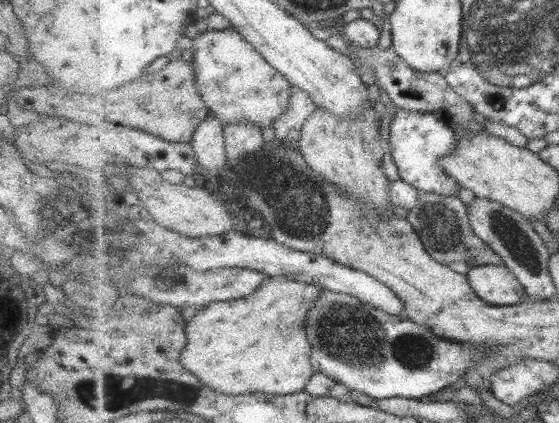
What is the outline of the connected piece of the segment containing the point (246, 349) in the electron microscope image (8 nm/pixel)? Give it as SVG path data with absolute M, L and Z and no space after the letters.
M270 276L255 293L246 298L210 303L187 323L186 333L189 344L183 351L183 365L193 375L197 375L205 385L226 394L265 392L291 395L305 391L315 376L311 343L306 330L307 322L309 322L309 312L313 310L313 305L322 295L322 291L324 287L311 282L285 276Z

